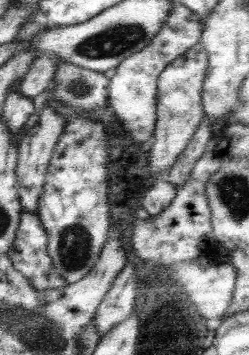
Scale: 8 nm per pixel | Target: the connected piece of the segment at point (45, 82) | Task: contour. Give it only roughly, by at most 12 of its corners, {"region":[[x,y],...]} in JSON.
{"region":[[38,54],[19,83],[33,101],[54,79],[56,57]]}

